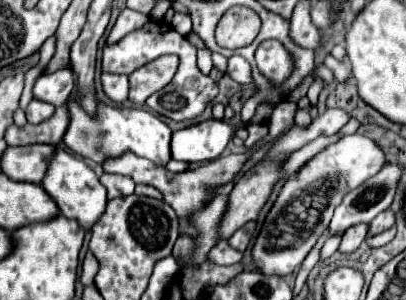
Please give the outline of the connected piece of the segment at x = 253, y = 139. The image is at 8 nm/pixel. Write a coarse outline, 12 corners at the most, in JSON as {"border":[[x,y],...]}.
{"border":[[250,125],[244,141],[251,147],[268,134],[267,125]]}

